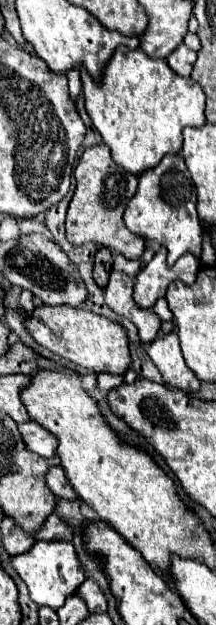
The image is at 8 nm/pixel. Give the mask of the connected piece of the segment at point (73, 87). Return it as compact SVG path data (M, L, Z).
M72 70L72 74L68 76L68 84L70 84L70 96L72 96L72 100L76 100L78 94L82 92L82 80L80 80L78 70Z

